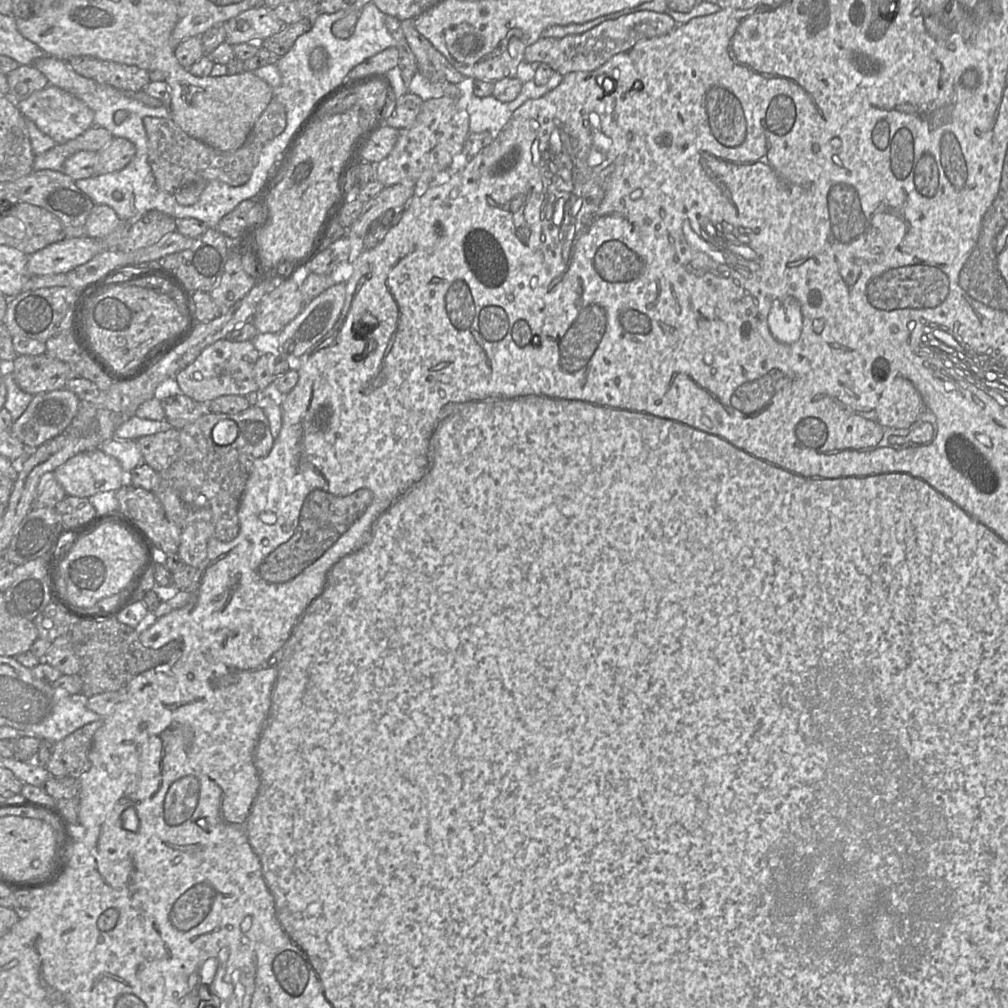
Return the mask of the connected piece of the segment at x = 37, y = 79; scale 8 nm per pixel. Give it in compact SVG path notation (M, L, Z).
M19 65L18 68L6 74L6 76L9 96L14 102L24 100L33 92L50 85L46 76L33 65Z

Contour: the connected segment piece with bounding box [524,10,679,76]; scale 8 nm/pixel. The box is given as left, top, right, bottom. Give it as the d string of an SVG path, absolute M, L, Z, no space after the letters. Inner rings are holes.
M636 11L616 19L605 20L581 34L570 34L562 38L540 37L525 49L524 61L546 63L562 76L571 72L592 71L615 54L631 49L638 41L665 35L677 25L679 24L666 12Z

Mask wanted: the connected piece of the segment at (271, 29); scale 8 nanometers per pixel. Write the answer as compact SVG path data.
M266 6L241 12L223 25L226 31L225 42L230 45L245 42L259 43L284 27L284 23L273 10Z

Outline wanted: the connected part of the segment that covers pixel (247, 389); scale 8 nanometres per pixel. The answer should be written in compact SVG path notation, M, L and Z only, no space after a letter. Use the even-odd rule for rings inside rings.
M226 338L207 346L194 362L181 369L174 377L182 394L200 405L224 395L238 395L253 399L258 386L253 368L260 354L252 341L233 342Z

